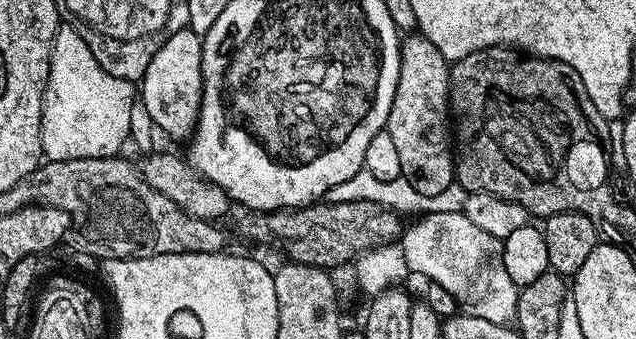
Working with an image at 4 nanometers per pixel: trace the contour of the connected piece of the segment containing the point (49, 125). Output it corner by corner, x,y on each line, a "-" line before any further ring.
58,26
57,35
53,38
53,55
49,58
49,80
45,86
45,104
41,110
41,150
44,158
49,161
75,161
76,159
107,159
116,156
118,152
120,152
117,150
119,150
124,143
127,143
129,139
129,130
131,129
131,105
133,102
135,102
134,84
128,79
111,77
111,73
103,70
99,65
99,61
95,61
91,49
87,45
87,41
83,41
83,37
79,37
76,26

